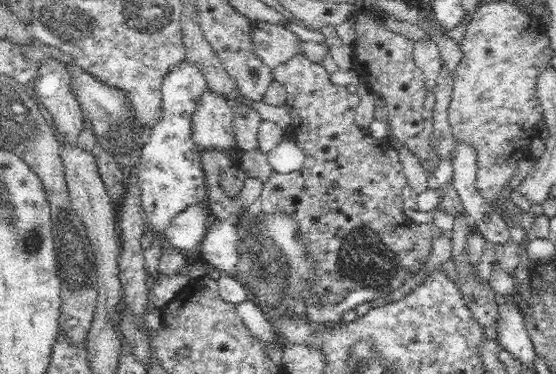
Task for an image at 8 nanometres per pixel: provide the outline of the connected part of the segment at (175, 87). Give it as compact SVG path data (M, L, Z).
M181 61L173 67L161 83L162 112L157 123L148 130L146 142L142 149L137 173L137 184L141 190L141 206L145 211L145 221L153 232L153 247L144 251L144 265L147 272L149 287L161 277L159 271L161 253L163 251L164 233L169 229L171 221L179 213L183 213L188 205L202 202L206 198L207 183L203 162L202 149L193 142L191 119L195 109L199 107L201 93L207 91L207 80L196 65Z

